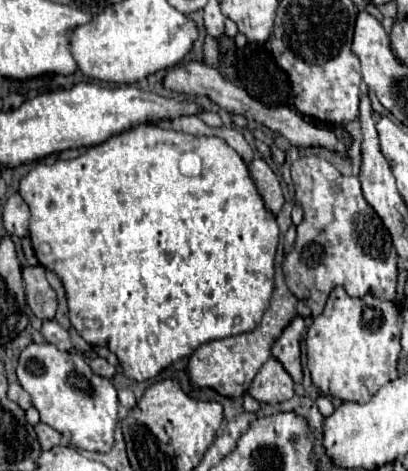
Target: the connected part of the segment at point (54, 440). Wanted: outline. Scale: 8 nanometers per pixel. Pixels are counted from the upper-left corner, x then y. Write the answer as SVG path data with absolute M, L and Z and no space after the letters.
M38 423L34 429L36 429L36 435L38 435L38 441L40 441L42 449L50 449L54 445L60 445L62 435L56 429L52 429L52 427L44 425L44 423Z

